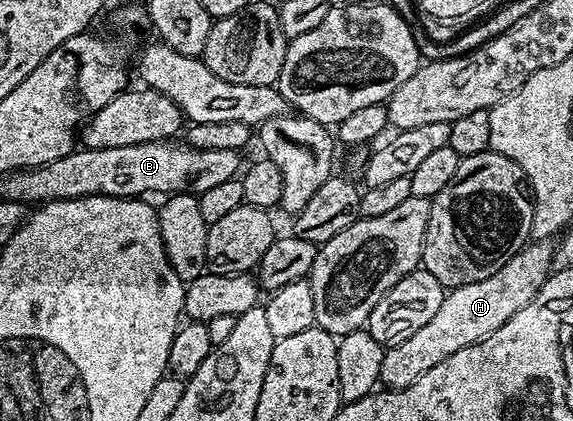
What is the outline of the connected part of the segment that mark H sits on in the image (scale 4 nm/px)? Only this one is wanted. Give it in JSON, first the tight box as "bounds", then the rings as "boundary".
{"bounds":[381,241,553,390],"boundary":[[[530,241],[518,254],[511,254],[505,263],[487,280],[452,287],[446,293],[439,312],[431,316],[428,324],[423,324],[403,344],[395,344],[386,349],[381,369],[381,382],[390,390],[402,390],[423,372],[431,372],[435,364],[443,364],[447,356],[455,356],[462,348],[482,342],[495,328],[503,328],[519,308],[523,308],[539,292],[539,288],[549,279],[553,270],[553,246],[548,241]]]}

